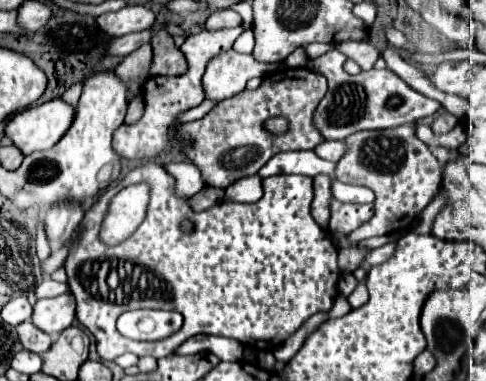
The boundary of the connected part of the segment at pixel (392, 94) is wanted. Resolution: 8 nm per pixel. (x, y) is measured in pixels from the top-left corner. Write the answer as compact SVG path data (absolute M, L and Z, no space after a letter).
M337 48L325 52L319 58L309 58L307 62L307 68L323 74L329 82L325 98L313 112L313 126L325 140L345 140L349 134L355 134L359 130L383 130L407 122L417 122L419 118L431 116L441 108L437 100L419 94L387 68L385 70L371 68L367 72L351 76L343 70L343 62L345 56Z

